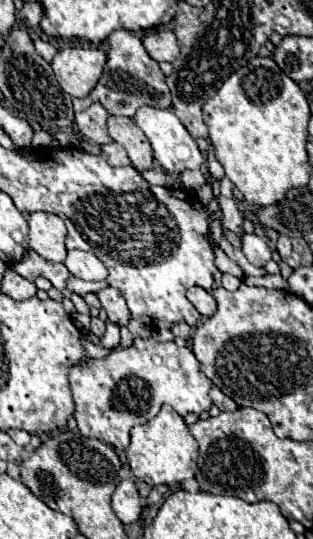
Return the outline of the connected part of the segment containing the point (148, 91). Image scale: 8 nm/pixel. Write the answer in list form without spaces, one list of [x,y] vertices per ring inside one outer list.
[[[119,29],[109,37],[109,53],[103,77],[85,99],[73,99],[72,103],[75,111],[87,109],[91,103],[101,103],[109,115],[133,117],[135,111],[143,105],[171,109],[171,93],[165,83],[165,75],[159,69],[159,63],[147,55],[141,39],[125,29]]]

